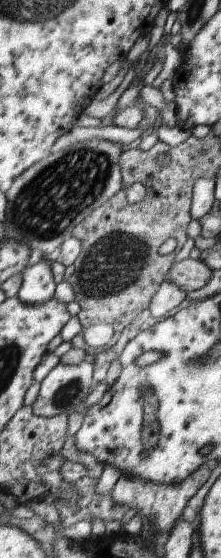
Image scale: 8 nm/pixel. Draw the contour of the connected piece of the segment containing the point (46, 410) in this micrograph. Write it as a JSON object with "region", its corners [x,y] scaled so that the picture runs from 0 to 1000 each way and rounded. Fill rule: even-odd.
{"region":[[[267,651],[186,683],[167,715],[145,724],[167,746],[240,747],[371,737],[421,683],[421,652]]]}

